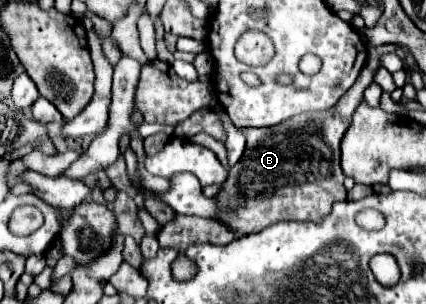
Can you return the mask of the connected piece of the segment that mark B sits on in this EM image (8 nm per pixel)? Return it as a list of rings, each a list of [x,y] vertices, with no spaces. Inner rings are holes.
[[[382,44],[382,46],[376,46],[376,48],[370,48],[368,50],[368,60],[366,60],[366,64],[364,64],[364,68],[360,70],[360,74],[358,74],[358,78],[356,78],[356,82],[354,82],[354,86],[340,98],[340,102],[334,106],[334,108],[330,108],[330,110],[326,110],[326,112],[312,112],[312,114],[300,114],[300,116],[294,116],[294,120],[286,120],[286,124],[278,124],[278,126],[274,126],[274,128],[242,128],[242,132],[244,132],[244,136],[248,138],[248,142],[246,142],[246,152],[244,152],[244,156],[242,156],[242,160],[238,160],[238,164],[234,164],[232,168],[230,168],[230,174],[228,174],[228,180],[224,182],[224,188],[222,188],[222,192],[216,196],[218,198],[218,202],[222,204],[222,216],[220,216],[220,220],[222,222],[226,222],[230,228],[234,228],[236,232],[242,232],[242,234],[250,234],[250,232],[260,232],[262,228],[266,228],[266,226],[270,226],[270,224],[274,224],[274,222],[280,222],[280,220],[300,220],[300,222],[318,222],[318,220],[322,220],[322,216],[326,216],[326,214],[330,214],[330,208],[332,208],[332,204],[334,202],[338,202],[338,200],[346,200],[346,188],[344,188],[344,174],[342,174],[342,168],[340,168],[340,140],[342,140],[342,136],[344,136],[344,132],[346,132],[346,128],[350,126],[350,116],[354,114],[354,110],[358,108],[358,104],[362,102],[362,92],[370,86],[370,82],[374,80],[374,74],[376,74],[376,70],[382,66],[382,54],[390,54],[390,52],[396,52],[400,46],[398,44]]]

